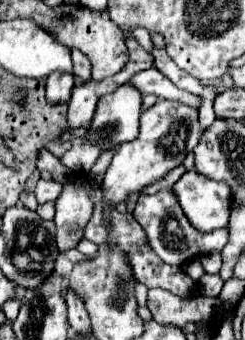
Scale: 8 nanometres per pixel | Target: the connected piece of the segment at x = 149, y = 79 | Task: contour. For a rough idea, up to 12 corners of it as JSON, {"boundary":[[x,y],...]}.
{"boundary":[[157,68],[135,74],[141,94],[181,100],[199,108],[199,98],[179,90]]}

